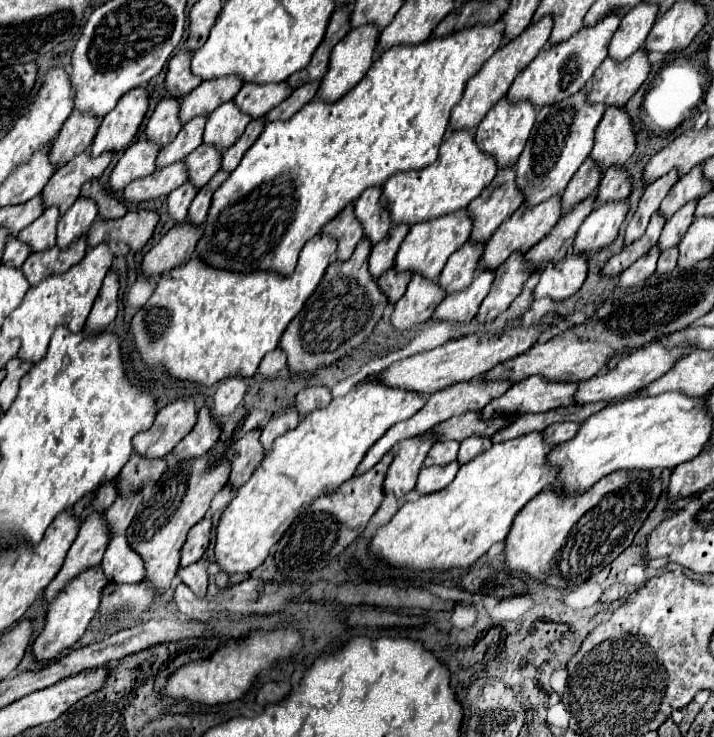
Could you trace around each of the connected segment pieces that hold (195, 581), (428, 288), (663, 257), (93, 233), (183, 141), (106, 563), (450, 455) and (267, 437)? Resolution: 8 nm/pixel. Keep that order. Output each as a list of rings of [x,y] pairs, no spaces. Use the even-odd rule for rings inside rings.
[[[198,560],[190,566],[178,568],[178,578],[182,584],[186,584],[194,594],[198,596],[206,596],[206,588],[208,588],[208,562],[206,560]]]
[[[414,274],[406,294],[394,306],[392,326],[396,330],[408,330],[414,324],[422,324],[432,316],[444,296],[446,290],[436,280],[428,280],[424,276]]]
[[[678,246],[668,248],[668,250],[662,250],[656,272],[658,272],[658,274],[662,274],[662,272],[670,272],[672,268],[676,268],[676,260],[678,260]]]
[[[132,210],[116,220],[96,220],[88,234],[88,248],[100,242],[126,242],[132,252],[144,248],[160,216],[154,210]]]
[[[196,116],[190,122],[186,122],[182,126],[182,130],[178,132],[178,136],[174,138],[174,142],[166,144],[160,154],[158,154],[158,168],[164,168],[168,164],[174,164],[178,160],[184,160],[192,150],[196,150],[202,144],[202,134],[204,134],[204,124],[206,124],[206,116]]]
[[[114,536],[104,552],[102,568],[108,580],[138,584],[146,578],[144,560],[126,544],[126,536]]]
[[[446,440],[446,442],[436,442],[426,460],[424,466],[434,466],[434,464],[450,464],[458,456],[458,442],[456,440]]]
[[[290,406],[288,410],[276,414],[276,416],[264,426],[262,436],[260,436],[260,440],[262,440],[262,444],[264,444],[264,450],[270,452],[274,438],[280,436],[282,432],[290,430],[290,428],[296,428],[298,422],[300,422],[300,418],[298,418],[298,408],[296,408],[296,406]]]

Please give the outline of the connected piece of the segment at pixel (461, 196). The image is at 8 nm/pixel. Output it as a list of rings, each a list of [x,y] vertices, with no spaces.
[[[456,130],[440,146],[438,160],[422,170],[398,172],[382,188],[382,206],[388,206],[394,224],[418,224],[442,214],[466,208],[496,176],[498,164],[492,154],[482,152],[474,142],[474,130]]]

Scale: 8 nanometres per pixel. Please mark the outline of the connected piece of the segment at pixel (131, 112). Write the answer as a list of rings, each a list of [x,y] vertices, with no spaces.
[[[144,86],[126,92],[126,96],[118,100],[114,112],[108,112],[104,116],[98,134],[90,146],[92,156],[98,156],[106,150],[120,152],[122,148],[128,148],[148,112],[148,104],[150,98]]]

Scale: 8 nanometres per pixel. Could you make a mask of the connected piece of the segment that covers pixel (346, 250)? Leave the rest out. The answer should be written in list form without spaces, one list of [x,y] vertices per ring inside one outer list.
[[[348,204],[332,222],[328,222],[324,228],[322,228],[324,234],[330,234],[334,236],[340,244],[338,244],[338,250],[336,250],[336,256],[340,260],[348,260],[348,256],[354,252],[356,244],[362,240],[364,236],[364,230],[362,230],[362,224],[356,220],[354,216],[354,204]]]

